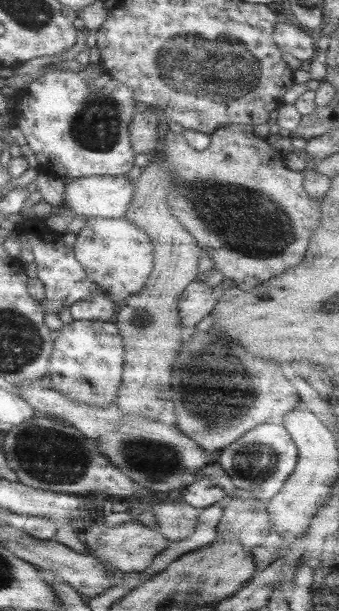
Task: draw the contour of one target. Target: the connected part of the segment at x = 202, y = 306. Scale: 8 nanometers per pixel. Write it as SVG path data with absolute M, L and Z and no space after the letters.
M201 280L192 281L180 296L178 311L180 311L180 324L184 328L194 328L202 324L202 318L209 318L217 299L212 288Z

